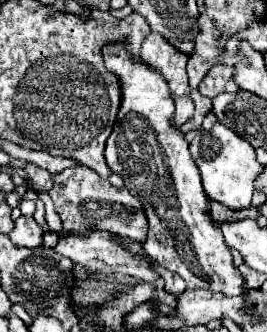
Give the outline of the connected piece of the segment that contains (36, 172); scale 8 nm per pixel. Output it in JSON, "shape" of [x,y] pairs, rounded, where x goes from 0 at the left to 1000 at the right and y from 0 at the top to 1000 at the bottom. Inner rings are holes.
{"shape":[[[109,491],[109,497],[94,503],[94,515],[101,515],[109,539],[124,545],[124,557],[131,557],[139,569],[169,569],[169,575],[184,575],[184,569],[199,563],[199,533],[191,533],[184,515],[169,515],[169,509],[154,509],[154,503],[124,497],[124,491]]]}

